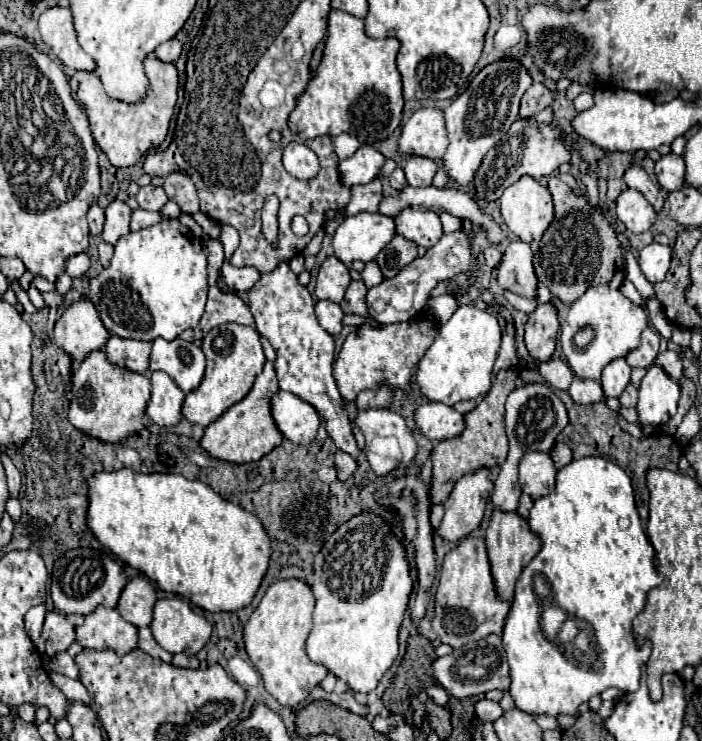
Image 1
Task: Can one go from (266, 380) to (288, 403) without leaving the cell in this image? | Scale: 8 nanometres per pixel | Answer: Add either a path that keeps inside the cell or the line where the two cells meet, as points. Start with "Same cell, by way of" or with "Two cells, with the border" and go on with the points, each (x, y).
Two cells, with the border (279, 389), (272, 396), (270, 408), (272, 418), (285, 439)

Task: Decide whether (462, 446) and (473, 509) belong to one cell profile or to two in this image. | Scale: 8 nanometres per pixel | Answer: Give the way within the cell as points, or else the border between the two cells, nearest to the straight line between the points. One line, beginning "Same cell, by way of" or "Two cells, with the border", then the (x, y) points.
Two cells, with the border (443, 505), (450, 497), (456, 482), (462, 476), (474, 474), (474, 472), (478, 472), (482, 468), (489, 468), (493, 471)

